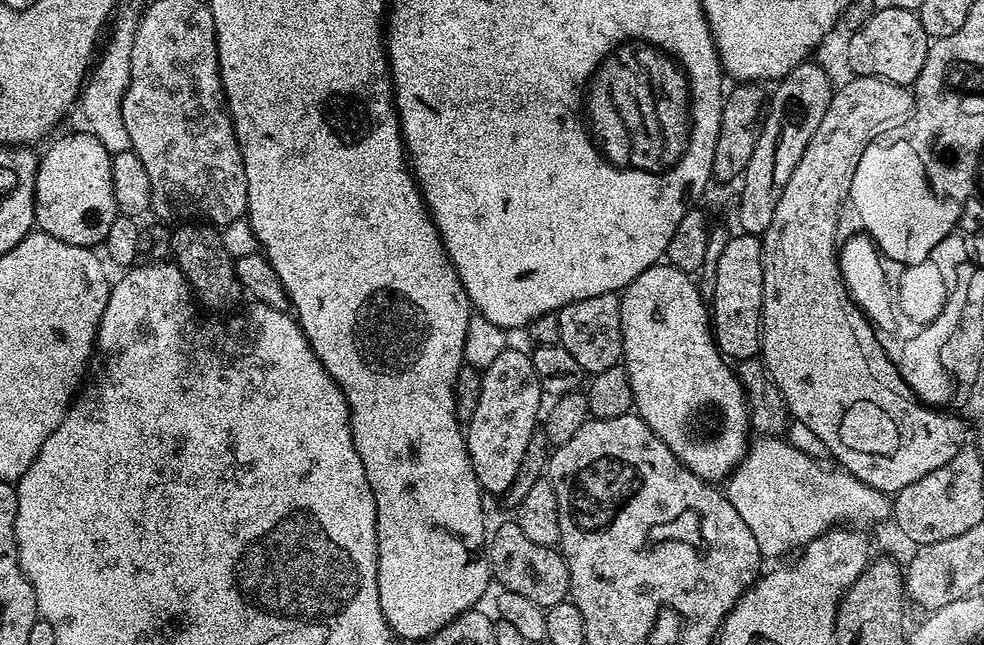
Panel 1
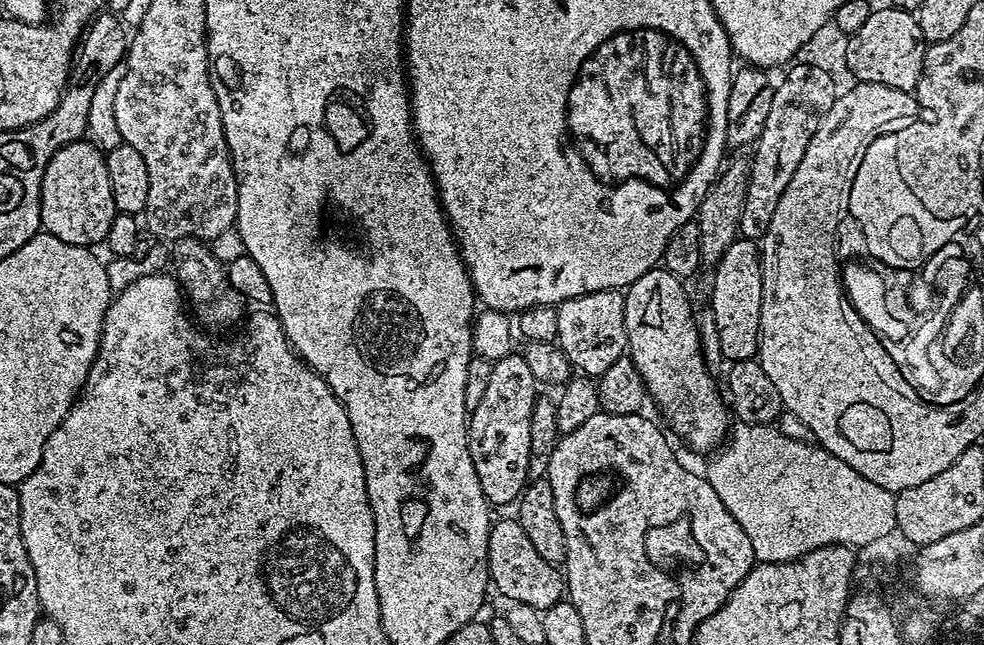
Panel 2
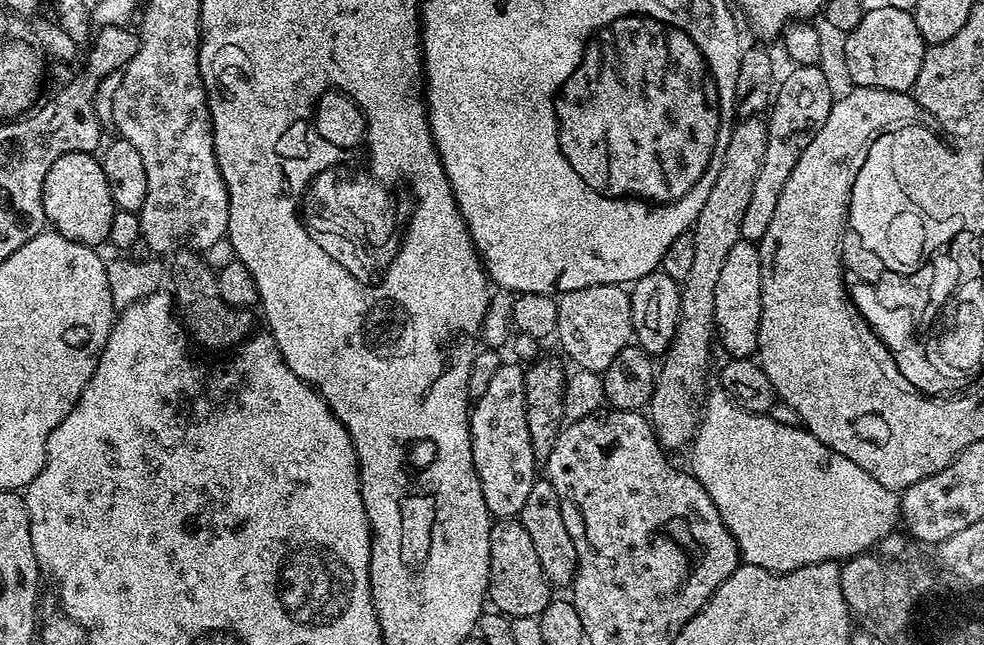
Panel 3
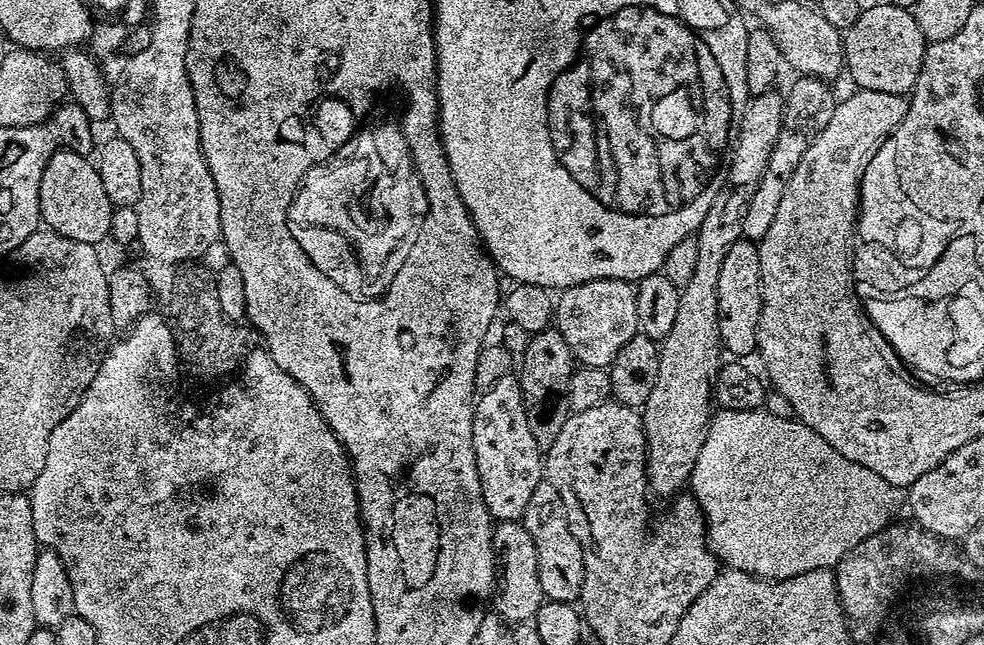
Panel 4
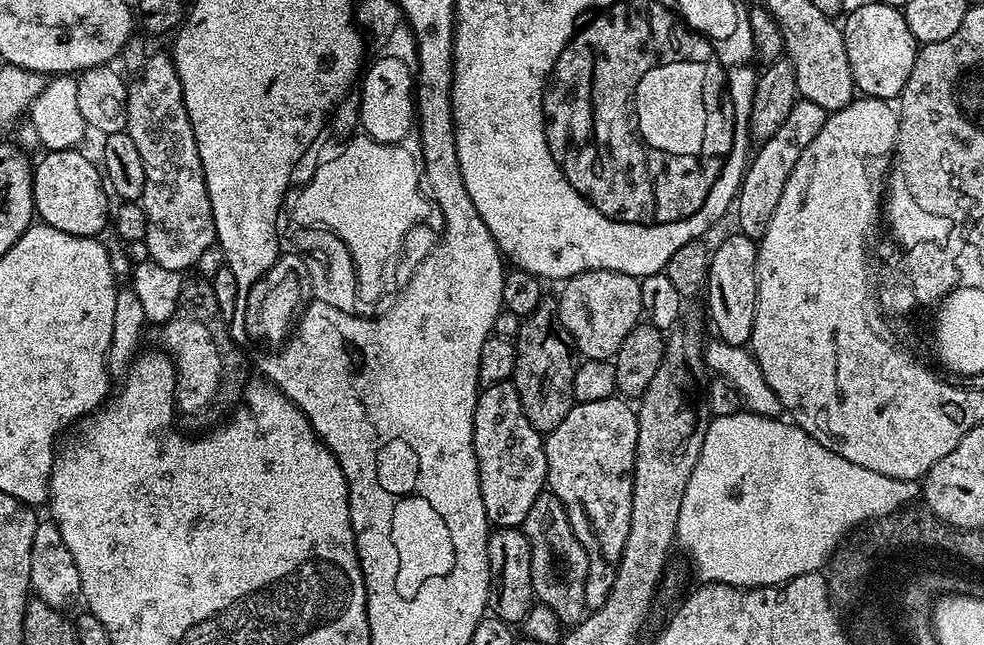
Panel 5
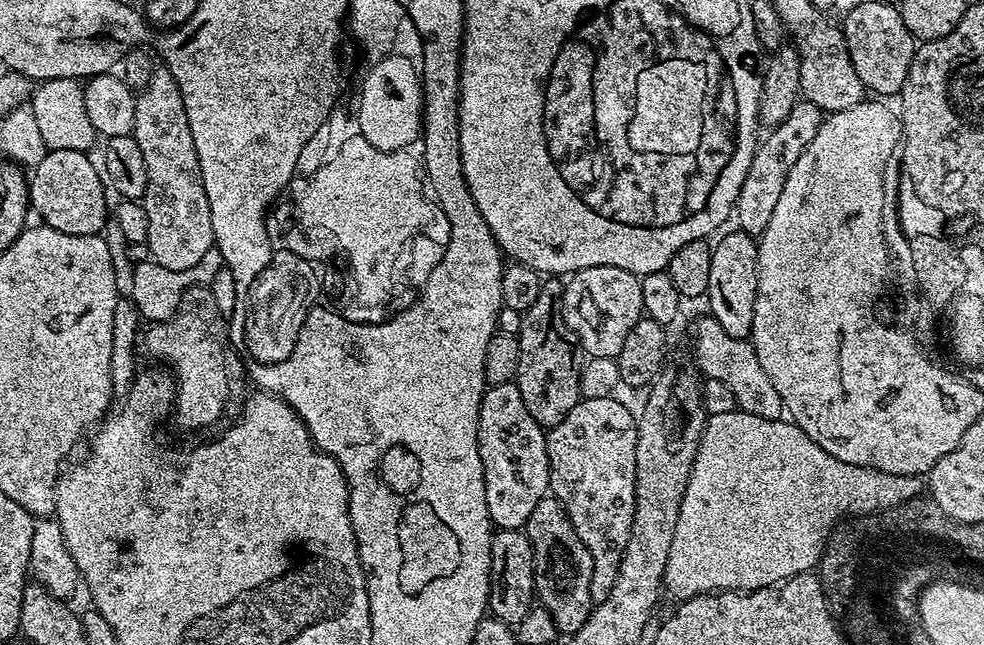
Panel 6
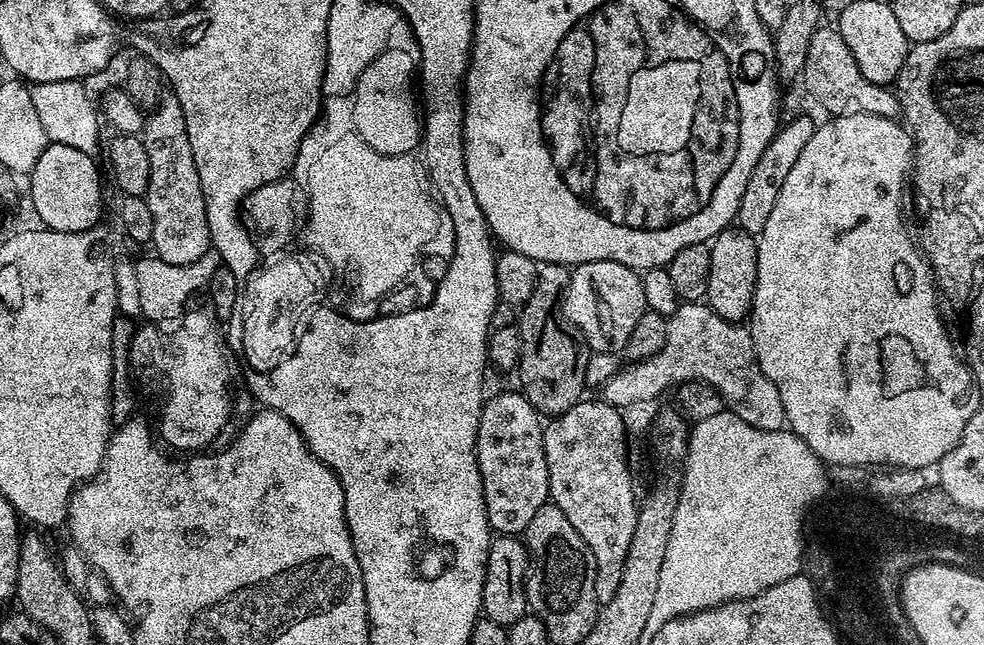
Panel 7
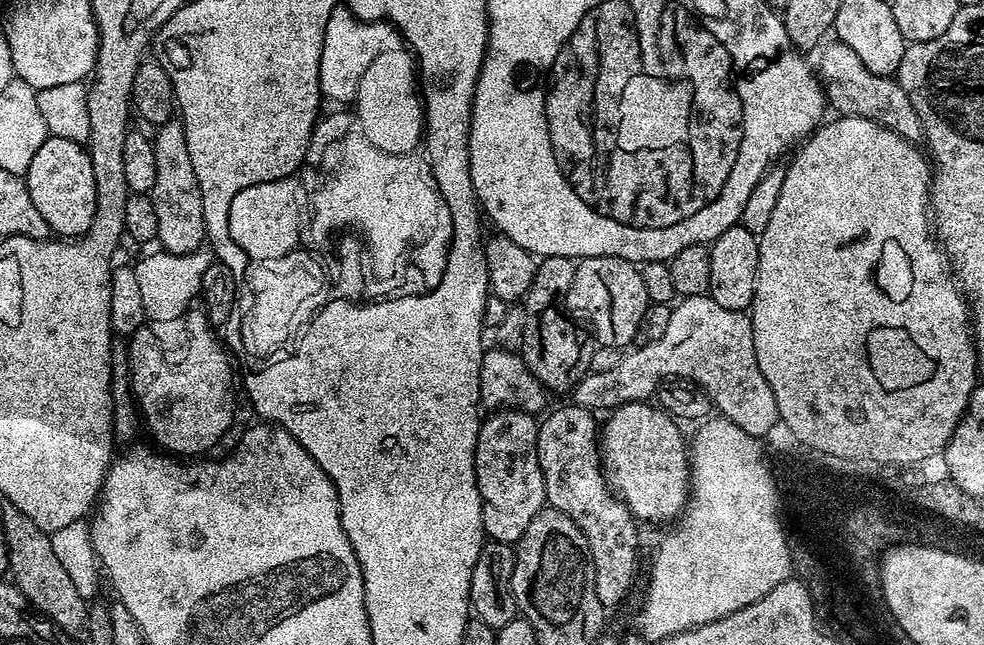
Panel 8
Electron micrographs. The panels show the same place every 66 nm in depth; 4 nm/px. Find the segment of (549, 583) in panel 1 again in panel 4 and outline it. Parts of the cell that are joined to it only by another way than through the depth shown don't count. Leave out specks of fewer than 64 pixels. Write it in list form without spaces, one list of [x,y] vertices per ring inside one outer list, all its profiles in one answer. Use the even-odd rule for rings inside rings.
[[[502,520],[492,529],[492,557],[496,563],[496,582],[494,585],[494,610],[502,618],[510,622],[521,620],[535,621],[538,610],[545,602],[542,582],[538,582],[538,554],[534,550],[534,538],[526,530],[520,520]]]

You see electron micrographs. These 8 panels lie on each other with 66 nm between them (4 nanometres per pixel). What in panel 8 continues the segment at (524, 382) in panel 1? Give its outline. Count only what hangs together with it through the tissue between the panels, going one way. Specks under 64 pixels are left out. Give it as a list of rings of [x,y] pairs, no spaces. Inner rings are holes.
[[[517,408],[483,417],[474,454],[474,470],[482,501],[482,522],[489,541],[515,545],[526,534],[530,518],[545,507],[542,466],[538,462],[538,420]]]

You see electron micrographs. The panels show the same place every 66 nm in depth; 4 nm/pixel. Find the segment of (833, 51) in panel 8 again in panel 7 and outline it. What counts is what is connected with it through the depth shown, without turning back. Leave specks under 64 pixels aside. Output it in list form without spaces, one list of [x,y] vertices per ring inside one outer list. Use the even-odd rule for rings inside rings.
[[[827,26],[821,27],[810,42],[810,50],[806,54],[806,66],[802,73],[804,88],[832,116],[846,114],[878,114],[882,118],[896,120],[901,115],[900,97],[891,87],[883,84],[871,84],[858,70],[858,62],[854,62],[854,54],[850,54],[850,46],[842,42],[839,30],[832,32]]]

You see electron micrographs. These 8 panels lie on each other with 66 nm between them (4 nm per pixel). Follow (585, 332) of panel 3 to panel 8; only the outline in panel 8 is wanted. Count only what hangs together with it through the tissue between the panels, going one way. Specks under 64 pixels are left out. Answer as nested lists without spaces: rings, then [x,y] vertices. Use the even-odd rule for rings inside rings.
[[[585,256],[577,263],[566,308],[573,317],[581,321],[588,320],[584,322],[597,345],[624,350],[633,343],[632,339],[637,339],[649,303],[646,286],[637,265],[613,256]]]

